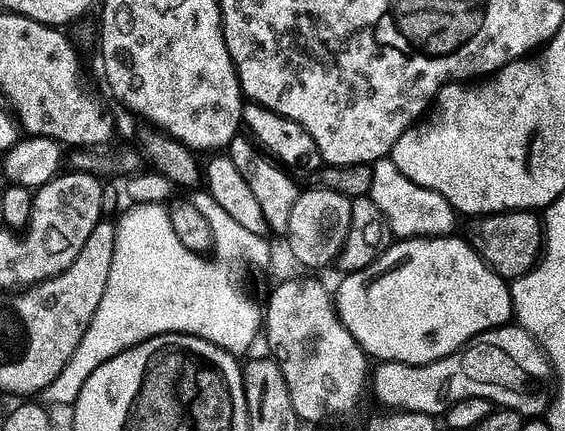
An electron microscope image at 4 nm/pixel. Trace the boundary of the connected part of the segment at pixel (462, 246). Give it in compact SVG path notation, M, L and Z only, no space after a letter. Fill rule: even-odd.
M437 237L397 242L366 271L353 271L335 292L336 313L342 325L358 341L364 354L380 363L405 363L424 367L464 350L488 331L513 322L512 288L509 280L488 268L488 263L467 238ZM372 275L380 275L372 283Z

